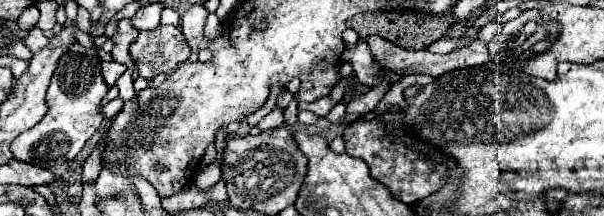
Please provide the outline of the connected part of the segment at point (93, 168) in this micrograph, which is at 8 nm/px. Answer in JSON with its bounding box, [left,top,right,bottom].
[81,128,109,185]

